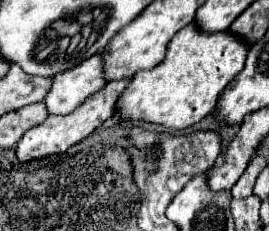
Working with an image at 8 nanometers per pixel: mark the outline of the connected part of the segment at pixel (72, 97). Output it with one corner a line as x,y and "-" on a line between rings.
96,54
86,62
54,76
44,104
48,114
70,114
80,106
90,94
98,92
106,80
102,78
102,56

